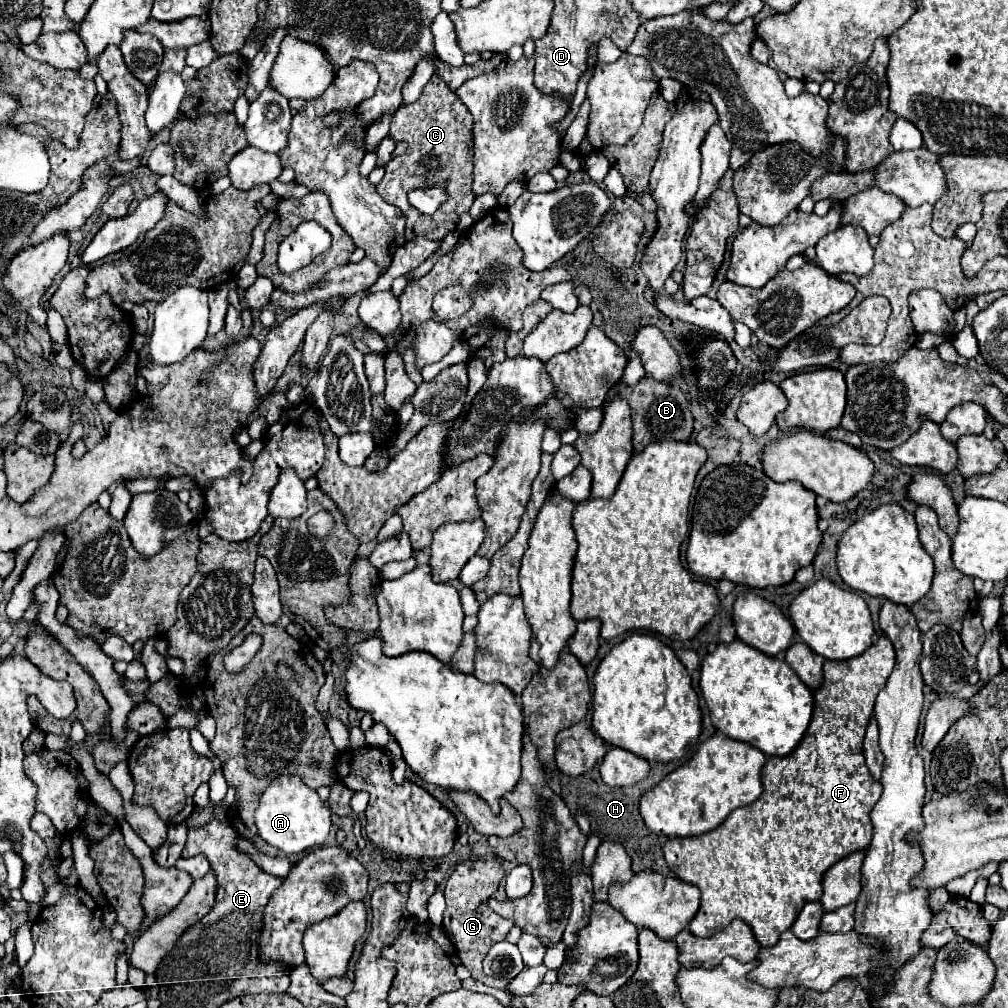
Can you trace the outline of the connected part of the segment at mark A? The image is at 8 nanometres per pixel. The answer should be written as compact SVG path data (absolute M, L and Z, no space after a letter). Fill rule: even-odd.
M278 776L260 794L260 804L256 808L256 828L258 834L274 848L282 850L286 856L306 852L308 848L322 846L330 834L330 808L318 798L316 790L308 788L298 776Z

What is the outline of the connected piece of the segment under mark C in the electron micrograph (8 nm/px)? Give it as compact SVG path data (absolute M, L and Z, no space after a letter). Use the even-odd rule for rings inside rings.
M434 74L424 86L420 98L414 104L402 104L390 122L388 136L408 144L406 152L392 158L386 166L386 174L376 186L378 194L392 206L406 214L406 240L416 236L428 240L442 240L448 232L454 232L458 216L468 212L476 194L472 192L472 116L460 98L448 88L448 84ZM430 182L448 184L448 200L436 214L416 214L406 200L408 190L416 186L430 186Z

